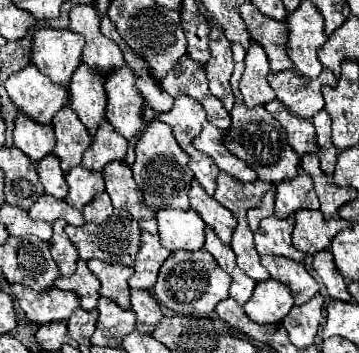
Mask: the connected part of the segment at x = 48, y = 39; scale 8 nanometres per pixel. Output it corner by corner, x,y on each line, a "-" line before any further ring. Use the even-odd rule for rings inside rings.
40,27
34,37
32,37
32,63
46,73
52,81
68,85
72,73
78,69
82,63
82,47
84,41
78,37
78,33
72,33
70,29
50,29
50,27

